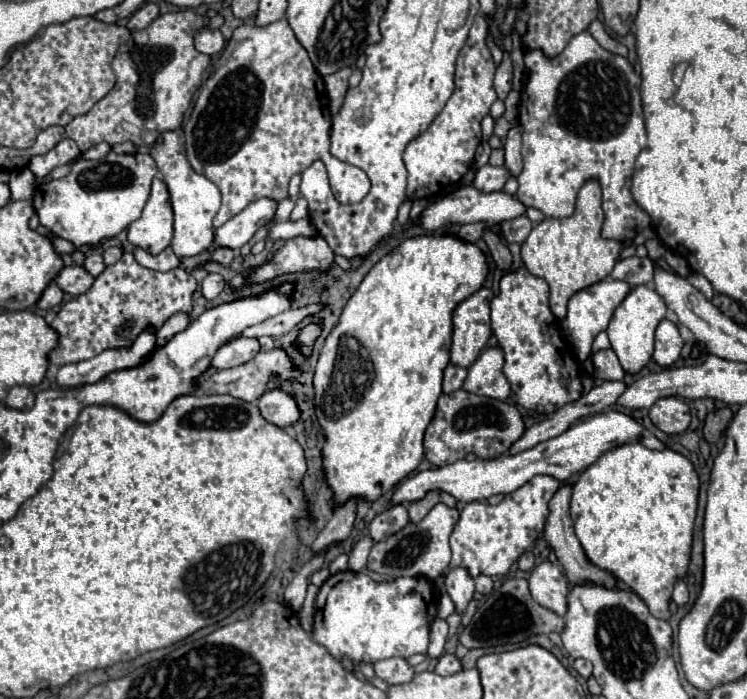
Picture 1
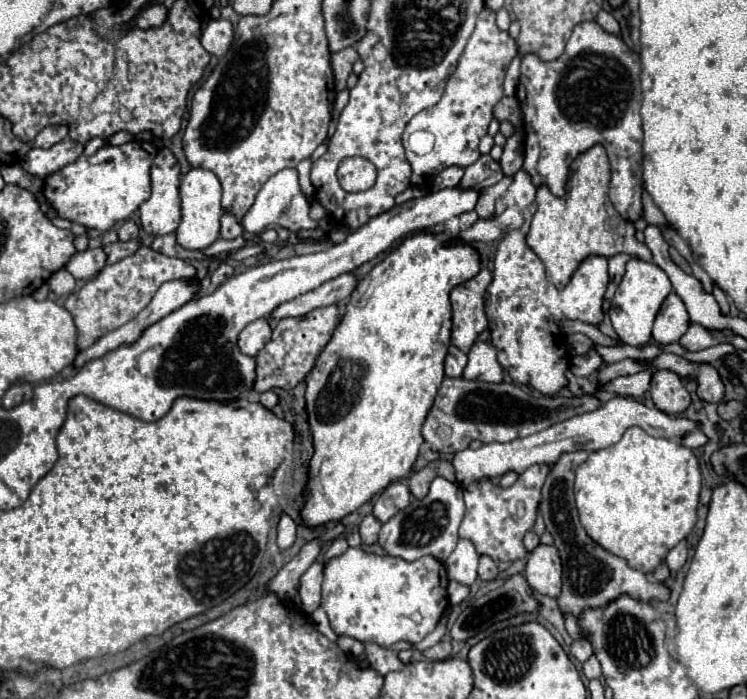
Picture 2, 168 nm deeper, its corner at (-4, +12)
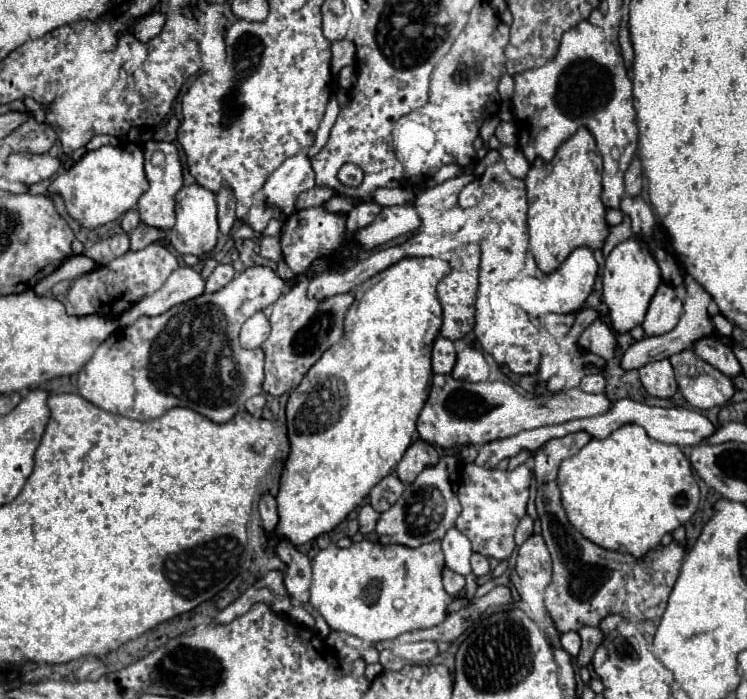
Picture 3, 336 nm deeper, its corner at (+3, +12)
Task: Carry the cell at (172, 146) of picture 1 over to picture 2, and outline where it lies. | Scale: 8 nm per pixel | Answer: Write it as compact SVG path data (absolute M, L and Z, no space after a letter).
M191 168L181 176L179 186L181 196L181 224L177 228L177 242L187 250L205 250L219 238L219 218L221 210L221 182L205 168Z

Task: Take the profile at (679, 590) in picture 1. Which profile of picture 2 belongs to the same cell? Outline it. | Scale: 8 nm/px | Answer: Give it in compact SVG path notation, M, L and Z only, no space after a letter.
M683 540L683 542L679 542L679 544L667 554L667 566L669 566L671 572L677 572L677 570L683 568L685 560L687 560L687 544L685 544L685 540Z

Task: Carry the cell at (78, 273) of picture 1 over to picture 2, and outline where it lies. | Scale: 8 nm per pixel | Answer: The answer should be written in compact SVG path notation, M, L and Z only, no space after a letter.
M101 248L95 250L83 250L77 252L69 262L67 262L67 270L77 278L77 280L89 280L93 278L103 266L105 266L105 252Z

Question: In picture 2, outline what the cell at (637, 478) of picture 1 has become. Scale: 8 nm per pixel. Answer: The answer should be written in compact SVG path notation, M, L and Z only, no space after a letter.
M629 428L623 438L603 450L591 452L575 472L575 500L583 528L607 552L625 558L627 564L643 574L653 574L665 562L671 548L689 536L697 522L701 490L701 468L697 456L677 440L649 436L641 428Z

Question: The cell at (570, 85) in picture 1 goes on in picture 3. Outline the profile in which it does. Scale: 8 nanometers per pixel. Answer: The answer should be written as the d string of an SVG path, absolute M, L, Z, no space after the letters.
M582 20L576 28L568 30L562 36L560 50L554 60L540 68L526 70L522 74L514 76L514 98L512 106L516 112L518 126L528 126L528 132L522 132L520 136L520 150L524 152L526 160L532 162L536 156L550 160L560 144L568 140L580 124L586 126L594 138L598 140L598 150L604 160L604 176L602 176L602 202L606 208L618 208L620 198L624 196L624 172L628 164L632 162L638 146L638 126L636 126L636 110L632 106L632 82L626 74L622 54L618 46L606 44L602 38L602 30L588 20Z

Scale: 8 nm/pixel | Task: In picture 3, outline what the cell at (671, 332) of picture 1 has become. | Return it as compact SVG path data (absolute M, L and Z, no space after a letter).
M660 284L648 306L642 328L648 336L660 336L664 332L670 332L678 324L680 314L682 314L682 300L676 296L672 286Z

